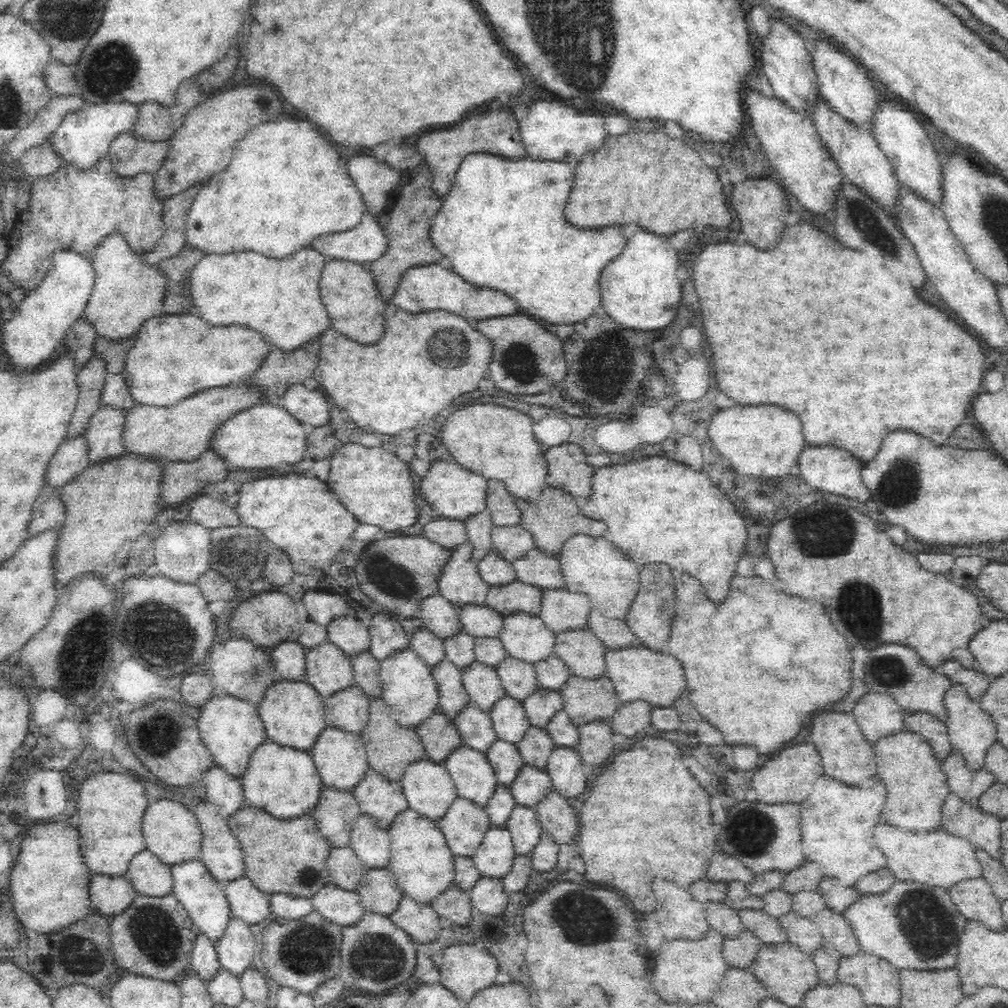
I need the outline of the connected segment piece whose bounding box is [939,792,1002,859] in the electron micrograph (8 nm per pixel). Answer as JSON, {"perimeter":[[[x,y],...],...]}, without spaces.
{"perimeter":[[[948,792],[940,804],[940,828],[948,834],[965,838],[973,847],[982,849],[992,858],[1000,858],[998,842],[999,816],[982,812],[975,803]]]}

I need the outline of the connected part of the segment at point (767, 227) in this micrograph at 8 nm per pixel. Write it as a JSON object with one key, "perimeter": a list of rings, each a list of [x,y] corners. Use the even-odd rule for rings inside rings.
{"perimeter":[[[748,178],[744,182],[739,182],[730,194],[730,206],[736,210],[739,222],[737,226],[740,226],[740,230],[736,230],[736,232],[744,232],[746,242],[752,244],[754,248],[766,250],[766,246],[768,248],[774,246],[776,234],[780,232],[782,224],[786,224],[786,222],[782,222],[778,216],[774,216],[772,210],[780,212],[784,200],[783,187],[776,180],[770,182],[770,180],[750,180]],[[776,206],[780,206],[780,208],[776,208]]]}

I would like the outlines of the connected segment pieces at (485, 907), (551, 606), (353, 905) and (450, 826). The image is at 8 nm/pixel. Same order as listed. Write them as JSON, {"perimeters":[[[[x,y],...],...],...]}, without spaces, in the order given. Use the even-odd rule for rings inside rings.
{"perimeters":[[[[481,876],[467,890],[471,908],[484,914],[502,914],[507,906],[508,892],[504,890],[500,877]]],[[[546,589],[541,592],[538,612],[540,620],[552,632],[582,629],[590,609],[588,596],[565,589]]],[[[331,880],[310,896],[310,900],[314,911],[341,928],[357,924],[366,911],[357,891],[338,888]]],[[[458,796],[435,821],[452,853],[469,857],[482,842],[484,833],[492,826],[484,807]]]]}

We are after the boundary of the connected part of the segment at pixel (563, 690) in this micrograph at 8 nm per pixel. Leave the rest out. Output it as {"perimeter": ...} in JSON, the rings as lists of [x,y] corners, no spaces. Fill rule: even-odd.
{"perimeter":[[[569,674],[558,692],[562,699],[562,710],[576,726],[594,719],[607,720],[621,702],[614,693],[608,677],[583,679]]]}

